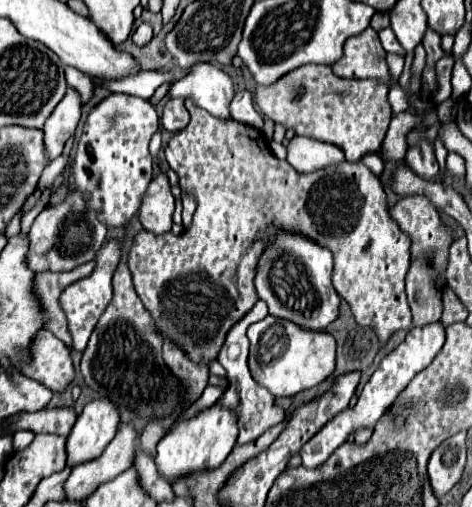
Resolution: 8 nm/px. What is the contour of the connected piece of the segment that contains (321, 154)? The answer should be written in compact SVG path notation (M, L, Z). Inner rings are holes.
M292 137L288 143L286 161L298 173L312 173L314 169L322 169L330 163L342 163L344 155L338 147L330 143L316 141L310 137Z

